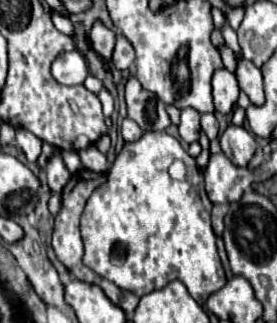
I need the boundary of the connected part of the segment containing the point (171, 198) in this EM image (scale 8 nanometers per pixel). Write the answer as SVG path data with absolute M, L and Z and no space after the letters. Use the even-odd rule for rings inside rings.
M146 132L140 140L124 144L106 176L106 184L94 190L84 208L80 220L86 250L84 264L136 296L150 294L172 280L180 280L190 296L200 306L206 306L208 296L226 284L226 276L210 224L212 202L206 196L202 180L196 160L166 132ZM176 158L184 160L188 170L182 182L172 180L168 174ZM118 250L124 256L122 264L112 262Z

